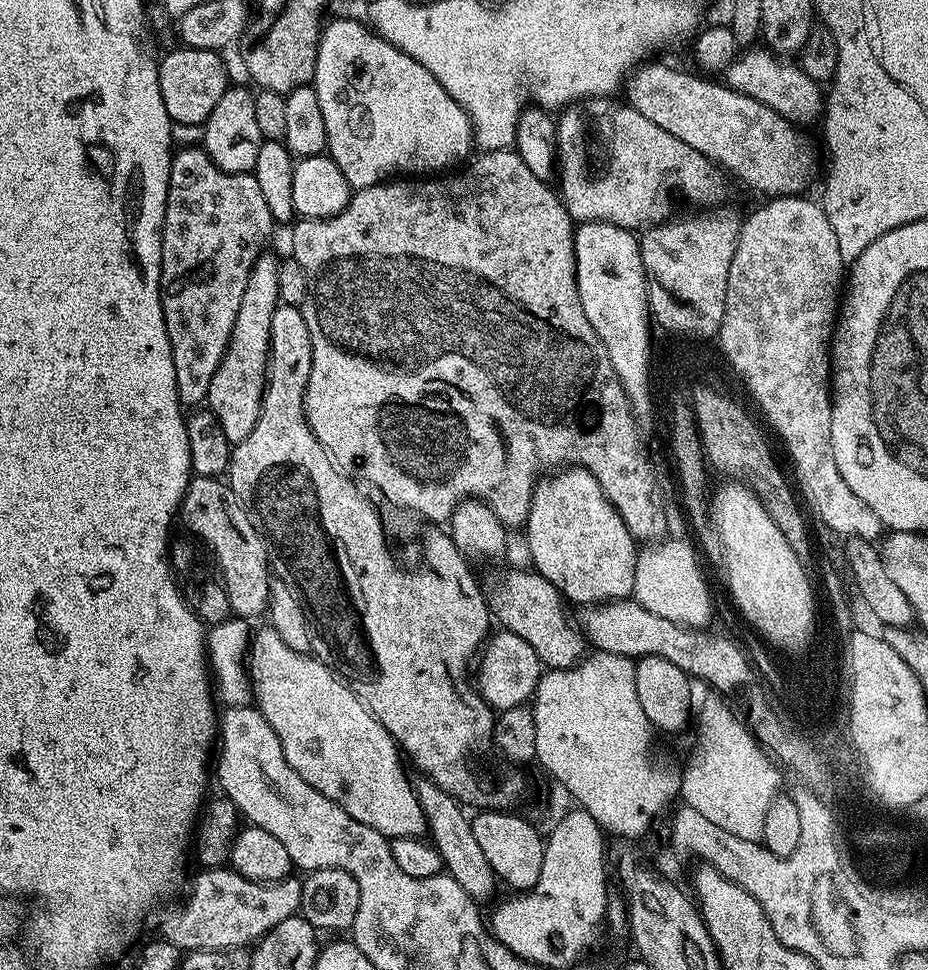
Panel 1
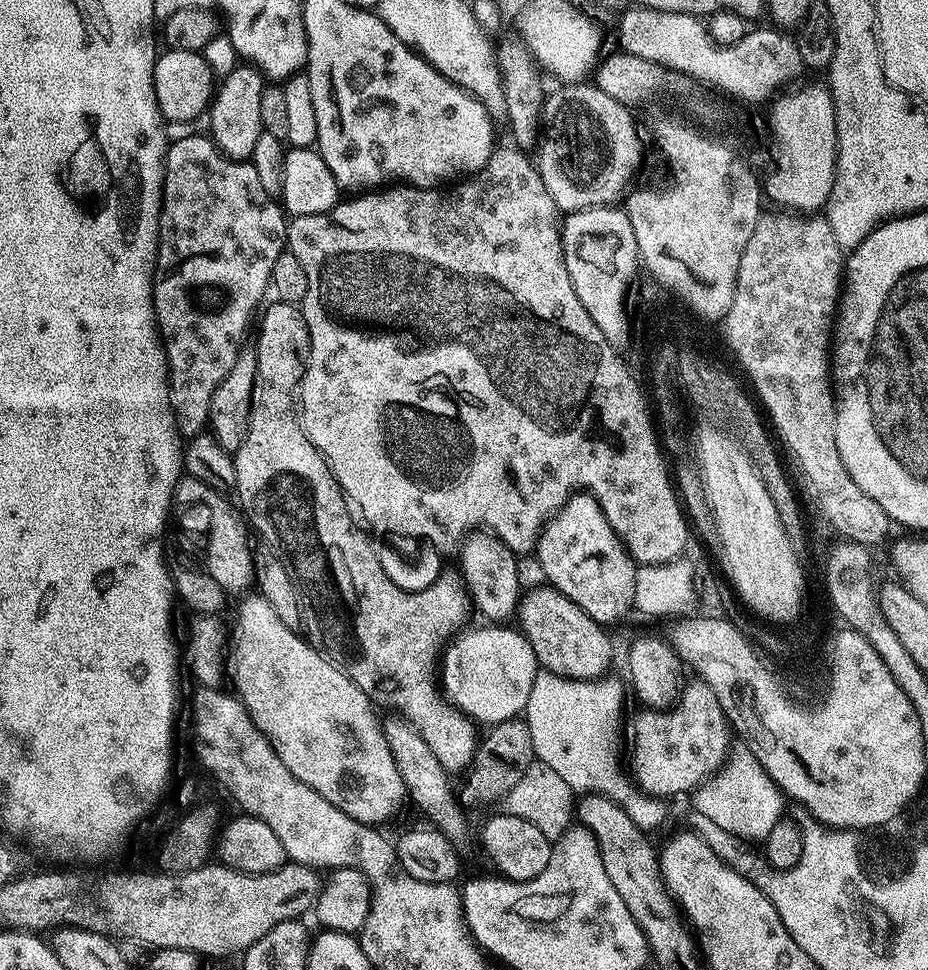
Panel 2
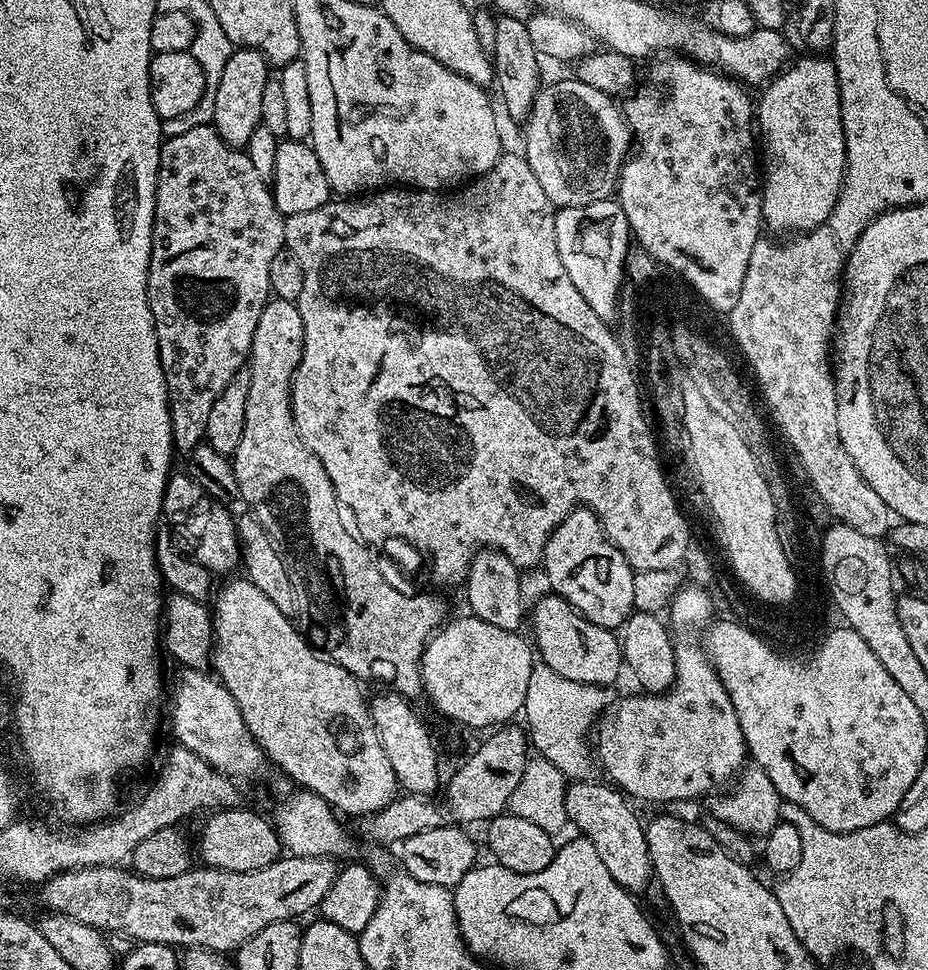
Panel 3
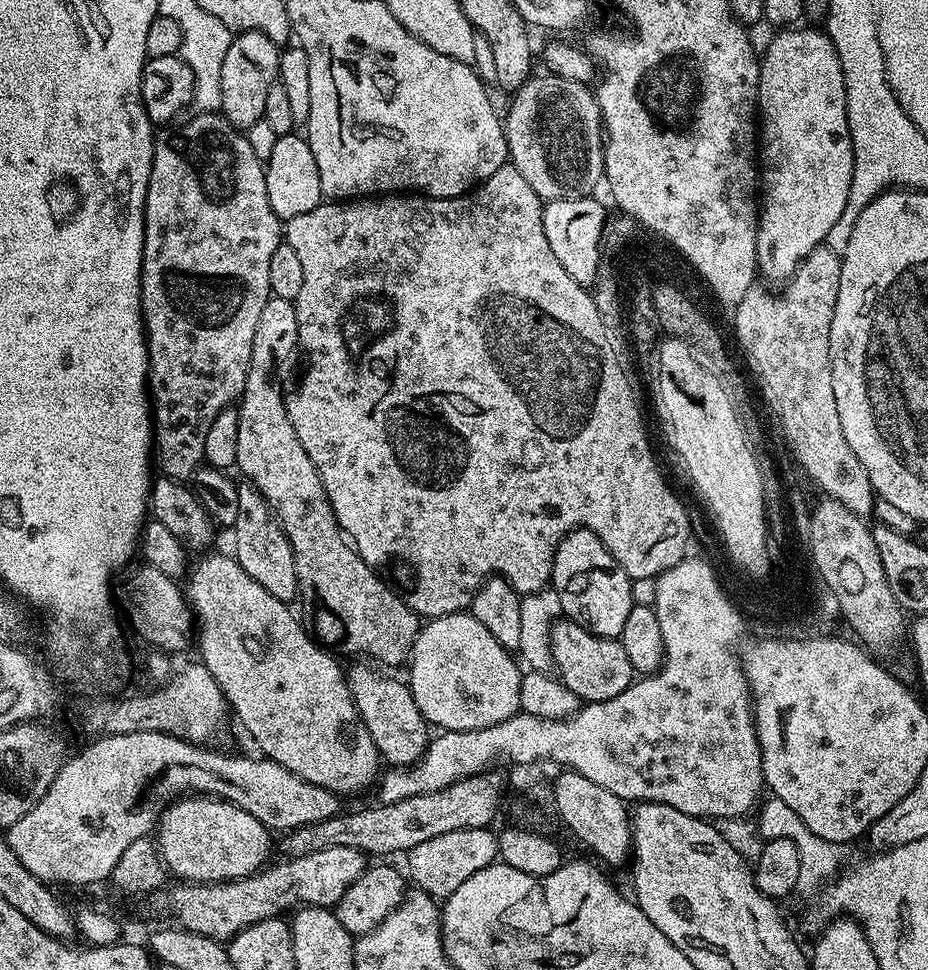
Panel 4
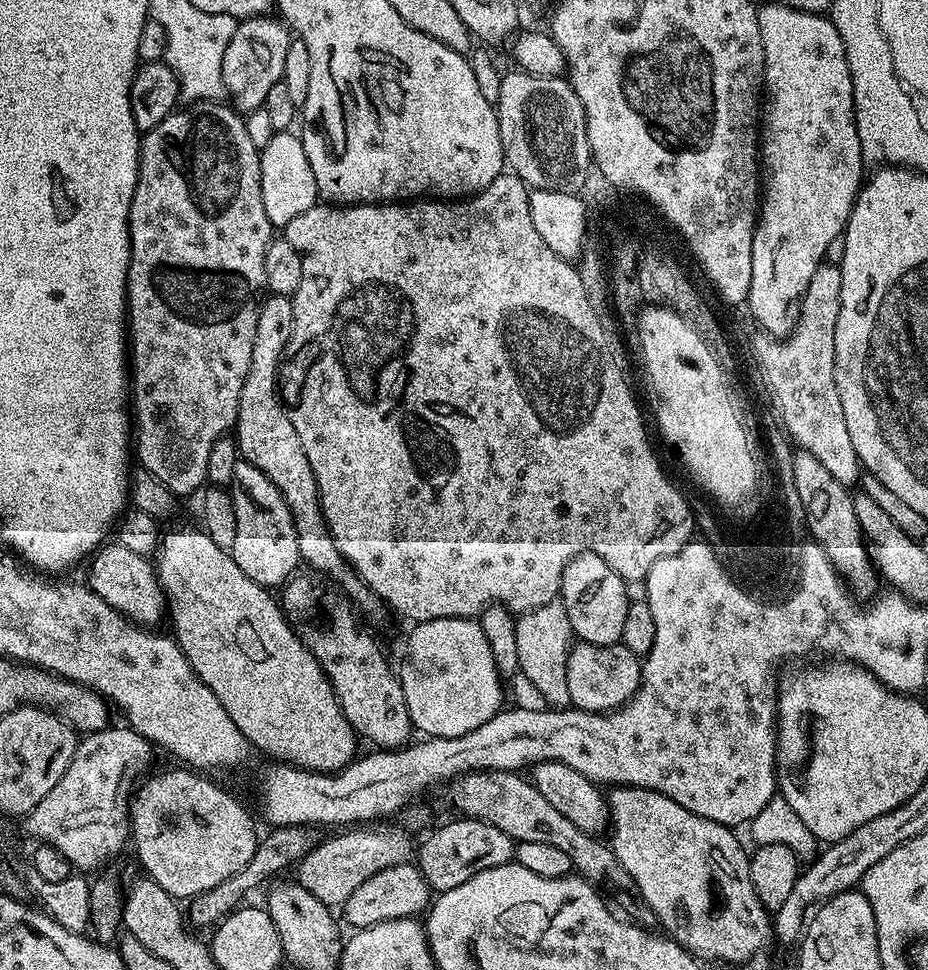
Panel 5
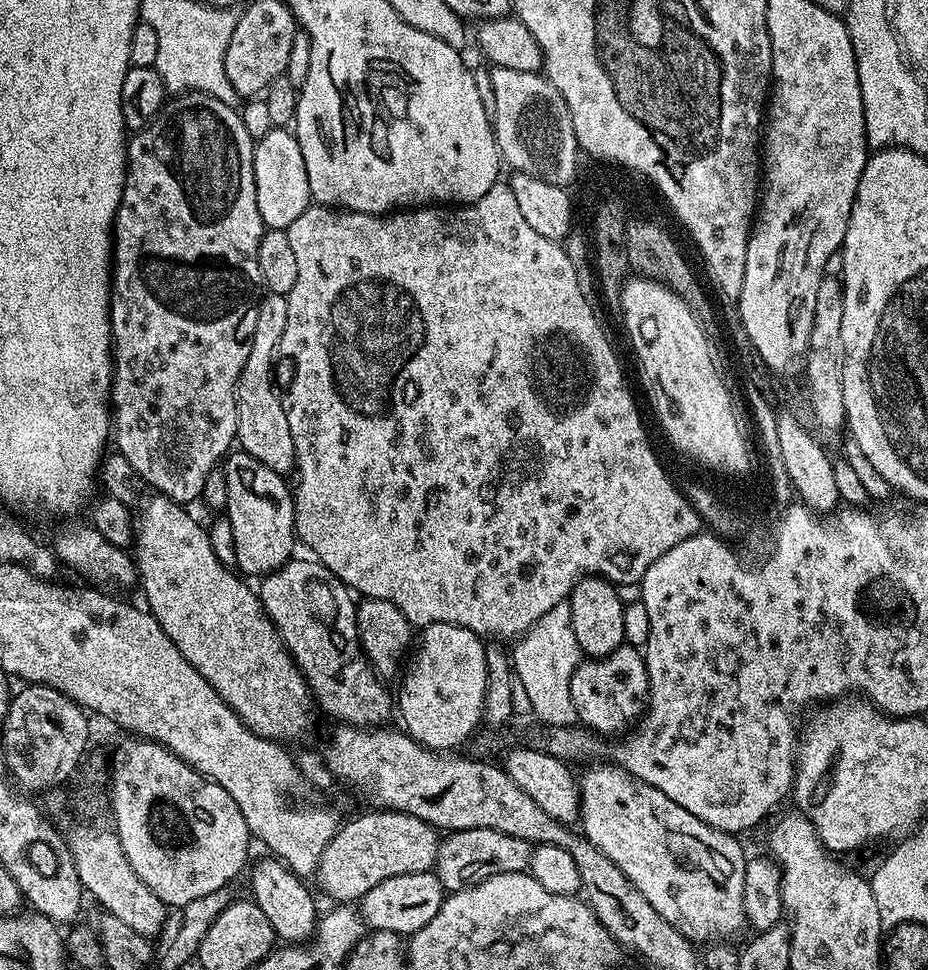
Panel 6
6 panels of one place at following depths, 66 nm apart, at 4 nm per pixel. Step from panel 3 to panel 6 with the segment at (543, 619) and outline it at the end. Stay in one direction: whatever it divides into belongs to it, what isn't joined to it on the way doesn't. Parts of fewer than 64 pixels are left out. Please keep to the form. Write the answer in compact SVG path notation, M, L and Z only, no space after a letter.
M623 643L609 656L585 659L570 678L570 698L574 698L576 719L583 727L597 734L620 734L631 729L646 711L648 671L643 651Z

